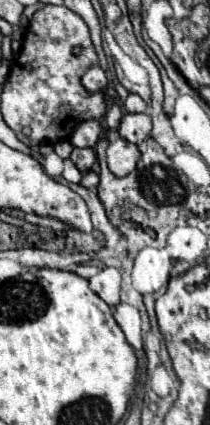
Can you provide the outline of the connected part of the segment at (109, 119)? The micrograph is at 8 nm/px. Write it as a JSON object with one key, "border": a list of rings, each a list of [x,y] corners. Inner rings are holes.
{"border":[[[112,104],[108,108],[108,112],[106,112],[106,126],[108,126],[108,130],[116,130],[118,124],[120,124],[120,118],[122,118],[120,106],[118,104]]]}

